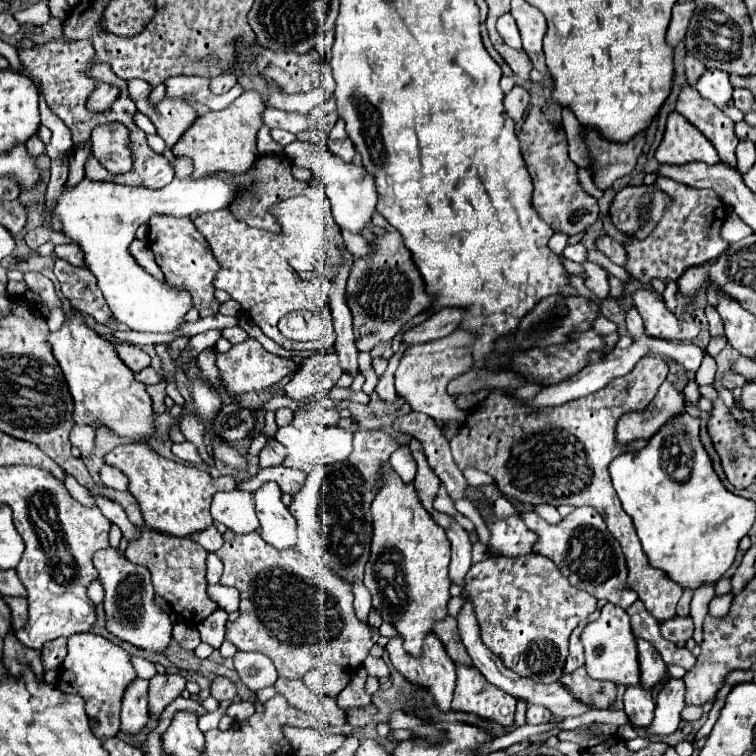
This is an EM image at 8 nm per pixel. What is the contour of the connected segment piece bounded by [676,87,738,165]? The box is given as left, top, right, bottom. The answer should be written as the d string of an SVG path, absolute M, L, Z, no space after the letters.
M684 87L676 101L676 111L682 113L694 127L698 127L716 147L722 161L734 165L736 163L736 145L738 139L734 135L734 121L726 119L726 115L714 107L714 103L702 99L696 89Z

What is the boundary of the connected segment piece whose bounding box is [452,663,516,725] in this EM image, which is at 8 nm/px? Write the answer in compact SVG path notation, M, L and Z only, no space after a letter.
M456 663L456 691L452 709L476 713L498 721L500 725L514 725L516 699L510 699L510 695L498 691L498 687L486 683L474 665Z

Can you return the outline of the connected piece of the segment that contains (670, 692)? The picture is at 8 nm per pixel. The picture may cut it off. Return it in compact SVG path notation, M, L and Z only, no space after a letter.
M668 679L666 685L658 691L656 695L656 709L654 709L654 719L650 727L638 727L646 735L672 735L678 729L678 723L682 721L680 711L686 707L684 701L684 681L682 679Z

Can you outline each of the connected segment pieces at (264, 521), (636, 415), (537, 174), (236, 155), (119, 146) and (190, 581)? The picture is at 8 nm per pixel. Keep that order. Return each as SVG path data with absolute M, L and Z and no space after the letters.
M262 483L262 487L252 493L252 497L256 503L256 515L260 519L262 537L278 549L294 547L296 519L282 503L280 487L276 483Z
M666 381L646 411L628 411L622 419L618 419L618 445L632 443L634 439L650 439L672 415L678 415L678 411L684 411L684 397L672 383Z
M534 107L526 117L518 133L518 139L520 139L522 157L526 161L528 173L534 183L532 207L538 211L540 219L544 219L554 233L578 235L586 231L598 219L598 203L578 183L578 175L576 175L578 167L568 157L566 135L558 133L554 123L550 123L546 115L538 107Z
M244 91L234 103L230 103L230 107L222 111L208 111L206 115L198 115L194 127L190 127L190 131L186 131L182 139L178 139L178 143L172 147L172 153L188 155L194 161L194 171L192 171L194 179L212 175L216 171L242 173L258 157L256 133L262 127L260 115L264 109L266 107L258 91Z
M122 123L95 127L91 133L93 155L112 175L130 171L134 157L130 155L130 131Z
M136 527L138 539L130 539L126 547L126 557L150 569L152 585L156 595L160 595L174 613L188 625L202 623L218 605L206 595L206 555L208 551L190 539L174 539L172 535L162 535L160 531L148 527Z

